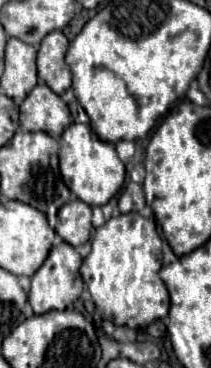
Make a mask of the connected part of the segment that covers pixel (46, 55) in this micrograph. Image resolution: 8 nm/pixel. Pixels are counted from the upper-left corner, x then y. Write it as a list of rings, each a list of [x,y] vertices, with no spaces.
[[[54,30],[40,42],[38,50],[38,78],[46,86],[50,86],[52,92],[56,94],[68,90],[72,82],[70,68],[64,62],[66,48],[68,48],[68,38],[60,30]]]

